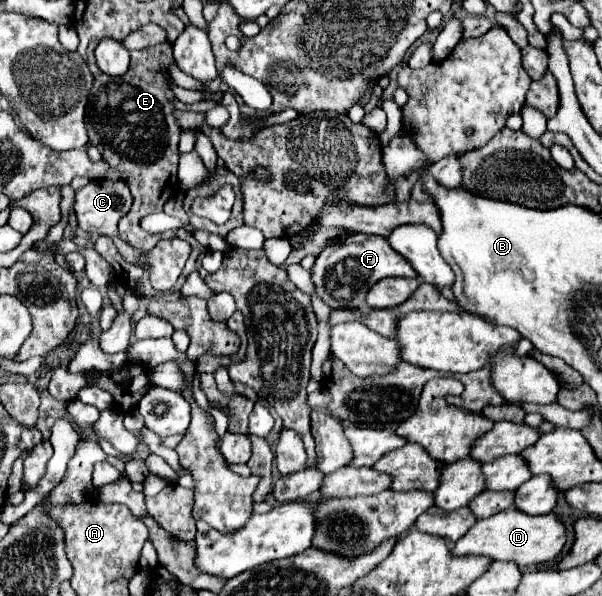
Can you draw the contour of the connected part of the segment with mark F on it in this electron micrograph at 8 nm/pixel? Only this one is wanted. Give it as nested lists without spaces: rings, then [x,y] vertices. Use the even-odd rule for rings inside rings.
[[[352,234],[338,244],[328,246],[316,258],[316,264],[312,268],[316,292],[330,308],[362,308],[366,304],[370,286],[388,276],[416,278],[416,272],[412,272],[412,266],[408,264],[408,260],[404,260],[404,256],[390,248],[388,238],[372,234]]]

